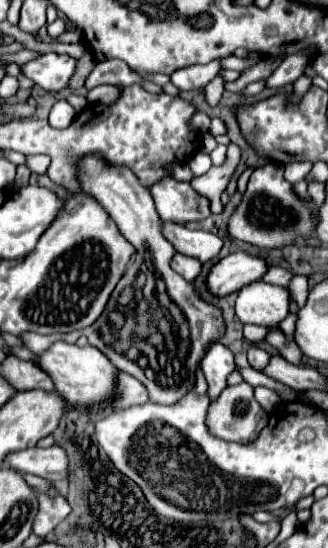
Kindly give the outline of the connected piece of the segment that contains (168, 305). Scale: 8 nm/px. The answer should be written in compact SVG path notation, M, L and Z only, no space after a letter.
M83 157L83 161L79 161L79 183L85 189L85 193L95 197L103 205L103 209L117 223L121 235L137 249L137 257L127 267L125 275L117 283L115 291L111 293L107 309L91 327L83 329L81 333L89 339L93 347L103 351L117 369L131 373L135 379L139 379L147 387L151 401L161 405L177 403L195 385L193 373L197 369L197 363L203 357L205 345L215 343L217 337L221 337L225 331L221 313L211 303L205 303L203 299L199 299L199 295L195 293L189 281L185 281L175 271L171 271L169 261L175 249L163 237L161 219L155 211L153 197L149 189L139 181L139 177L135 177L135 173L131 173L127 167L111 165L109 161L103 161L103 157Z

